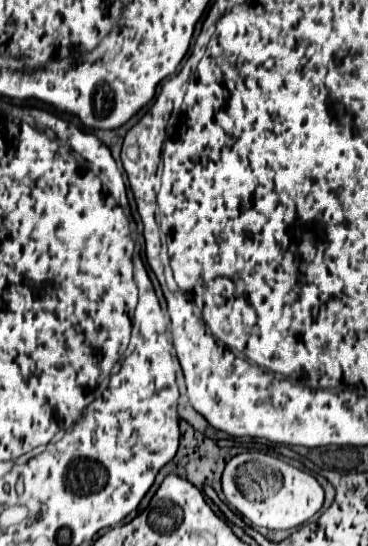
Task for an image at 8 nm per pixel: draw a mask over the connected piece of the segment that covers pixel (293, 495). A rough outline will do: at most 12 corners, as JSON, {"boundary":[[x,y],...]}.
{"boundary":[[238,453],[222,491],[266,529],[306,523],[324,503],[306,471]]}

